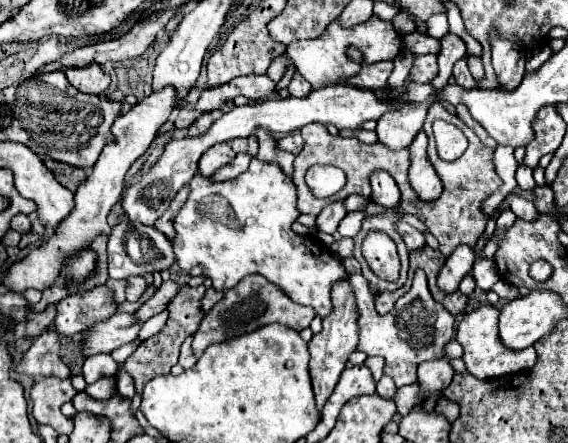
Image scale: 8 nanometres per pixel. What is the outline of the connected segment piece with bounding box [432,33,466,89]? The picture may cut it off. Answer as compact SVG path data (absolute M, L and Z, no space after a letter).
M448 33L446 37L442 37L440 43L442 43L442 51L438 53L440 73L432 81L432 85L438 87L438 89L448 83L448 77L452 75L454 63L466 55L466 43L458 35L454 35L454 33Z

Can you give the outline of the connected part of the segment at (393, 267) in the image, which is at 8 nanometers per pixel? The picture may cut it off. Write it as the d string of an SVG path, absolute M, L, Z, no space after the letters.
M372 231L366 235L364 243L362 243L362 255L366 257L370 269L388 281L396 281L398 279L398 271L400 271L400 261L398 261L398 253L396 253L396 245L394 241L378 231Z

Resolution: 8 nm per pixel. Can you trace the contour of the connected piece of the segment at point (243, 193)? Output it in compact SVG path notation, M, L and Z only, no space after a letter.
M252 159L248 171L238 175L234 181L214 181L194 175L190 187L192 193L174 219L176 239L172 241L172 247L182 271L190 271L194 265L204 265L204 275L214 281L214 289L222 291L238 285L246 275L260 273L294 303L312 307L316 315L326 317L332 311L330 289L338 279L346 277L344 265L334 259L328 249L322 249L320 243L314 243L310 237L302 237L292 231L292 223L300 215L296 209L296 191L292 179L288 179L282 169L278 169L278 165Z

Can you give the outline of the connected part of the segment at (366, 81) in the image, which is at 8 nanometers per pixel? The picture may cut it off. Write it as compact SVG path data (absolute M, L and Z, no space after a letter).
M380 61L380 63L364 65L364 69L356 77L348 79L348 83L356 85L356 87L364 87L364 89L374 89L374 91L384 89L392 69L394 69L392 61Z

